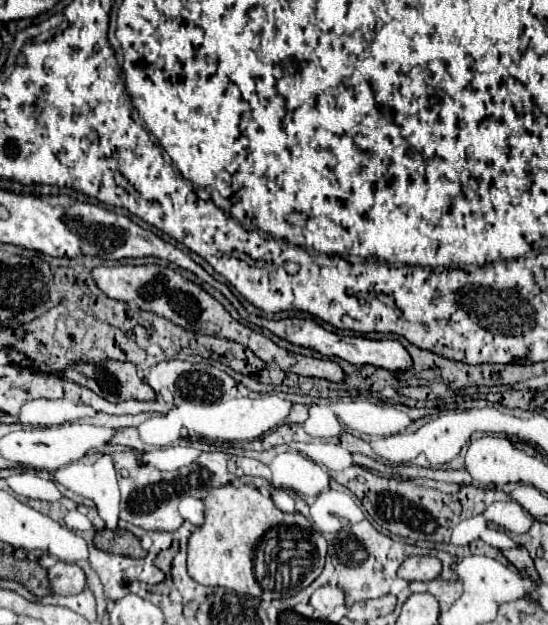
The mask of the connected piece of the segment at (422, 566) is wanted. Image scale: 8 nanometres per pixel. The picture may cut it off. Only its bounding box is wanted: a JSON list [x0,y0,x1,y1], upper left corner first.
[398,556,442,582]

